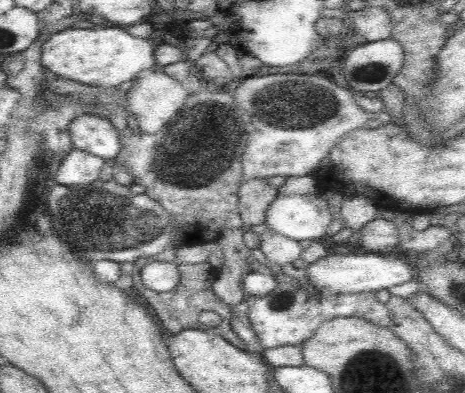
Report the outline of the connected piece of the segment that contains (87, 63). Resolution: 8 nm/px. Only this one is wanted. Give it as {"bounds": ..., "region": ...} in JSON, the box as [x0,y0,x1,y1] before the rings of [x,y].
{"bounds":[41,26,154,87],"region":[[[73,26],[51,35],[42,46],[41,62],[61,78],[76,80],[97,87],[117,87],[139,72],[150,69],[154,57],[153,44],[145,38],[135,38],[117,26],[78,28]]]}

